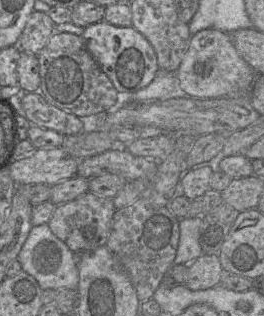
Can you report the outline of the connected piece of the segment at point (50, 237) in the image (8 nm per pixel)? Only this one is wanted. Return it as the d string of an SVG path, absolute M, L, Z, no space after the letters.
M48 224L33 226L17 257L24 272L33 276L43 290L68 288L77 289L79 271L75 253L53 234Z

